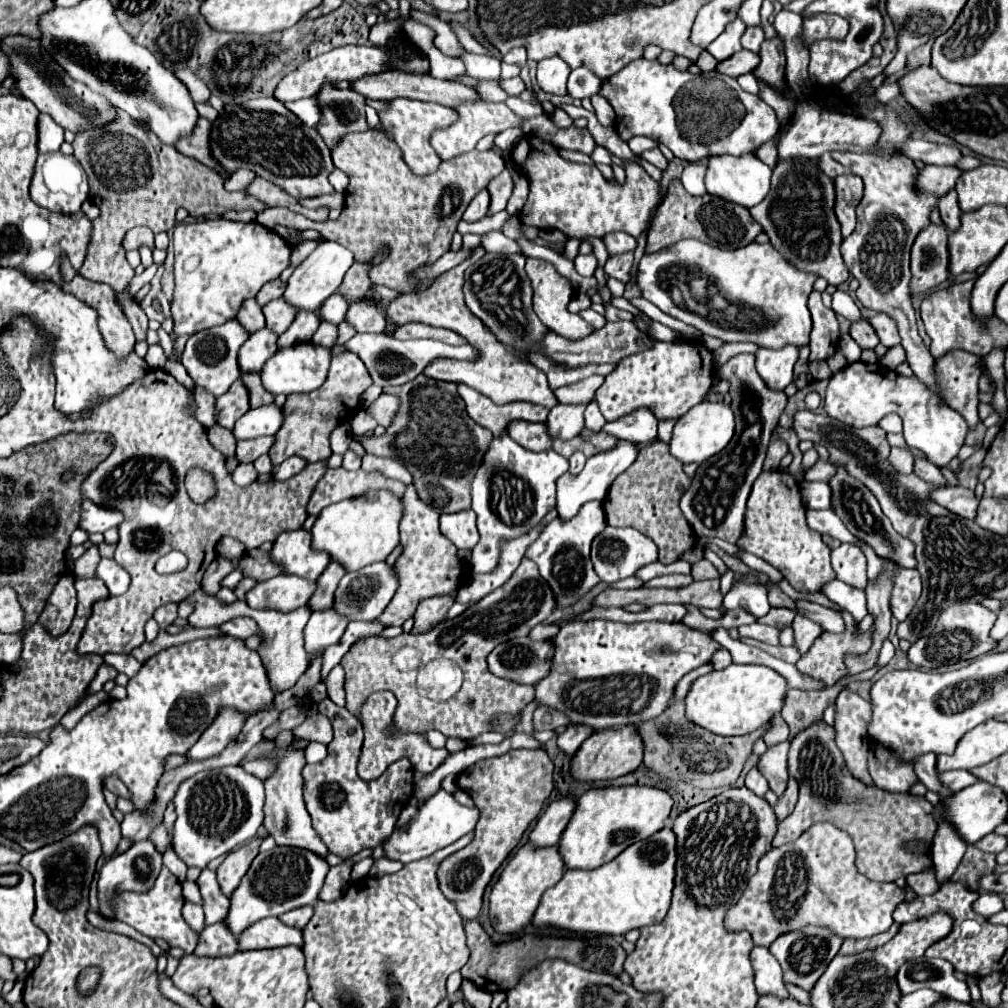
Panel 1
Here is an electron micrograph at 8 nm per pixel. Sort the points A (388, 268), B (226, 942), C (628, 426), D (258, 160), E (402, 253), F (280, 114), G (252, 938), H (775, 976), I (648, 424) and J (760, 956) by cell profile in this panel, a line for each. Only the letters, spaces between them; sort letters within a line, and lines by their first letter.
A E
B
C I
D F
G
H J

